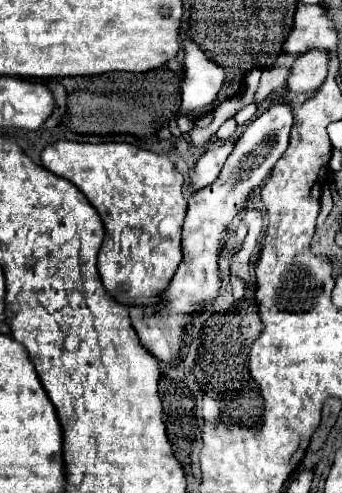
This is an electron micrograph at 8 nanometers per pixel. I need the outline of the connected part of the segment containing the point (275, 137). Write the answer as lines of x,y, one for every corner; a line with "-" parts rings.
275,103
265,113
261,113
253,123
249,123
239,137
235,151
229,155
227,163
221,169
221,175
215,183
203,187
193,193
189,199
189,209
183,223
183,261
171,279
169,287
161,295
167,299
165,311
155,311
155,307
131,307
131,321
137,329
141,343
163,363
173,363
179,355
183,327
189,321
189,313
207,305
219,291
219,253
221,253
221,237
229,223
237,217
241,209
245,209
245,201
251,189
259,187
263,179
271,173
277,159
285,153
289,145
289,133
293,127
293,111
291,105

